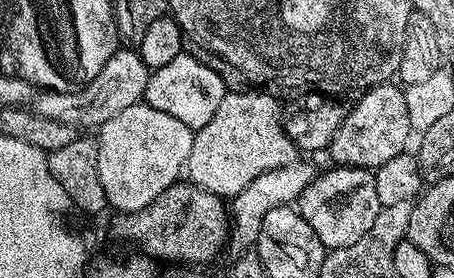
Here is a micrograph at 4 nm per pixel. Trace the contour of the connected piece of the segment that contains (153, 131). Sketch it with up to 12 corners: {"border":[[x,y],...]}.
{"border":[[146,101],[97,131],[119,213],[180,182],[195,131]]}

